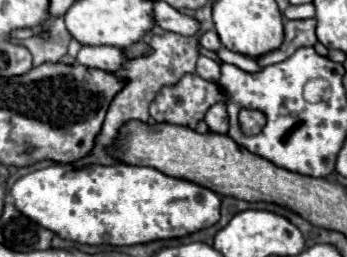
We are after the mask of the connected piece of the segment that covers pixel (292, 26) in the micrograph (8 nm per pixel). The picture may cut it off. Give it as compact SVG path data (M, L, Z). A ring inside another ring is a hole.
M286 20L284 22L284 42L278 50L268 52L260 58L256 58L258 66L268 66L286 60L286 56L292 56L294 50L302 46L314 46L316 44L316 20Z

